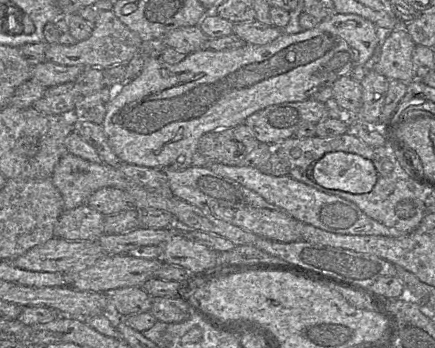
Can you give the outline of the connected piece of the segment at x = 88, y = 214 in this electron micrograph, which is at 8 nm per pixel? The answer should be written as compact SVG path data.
M86 203L63 211L54 227L54 237L68 241L98 240L104 234L105 216Z

